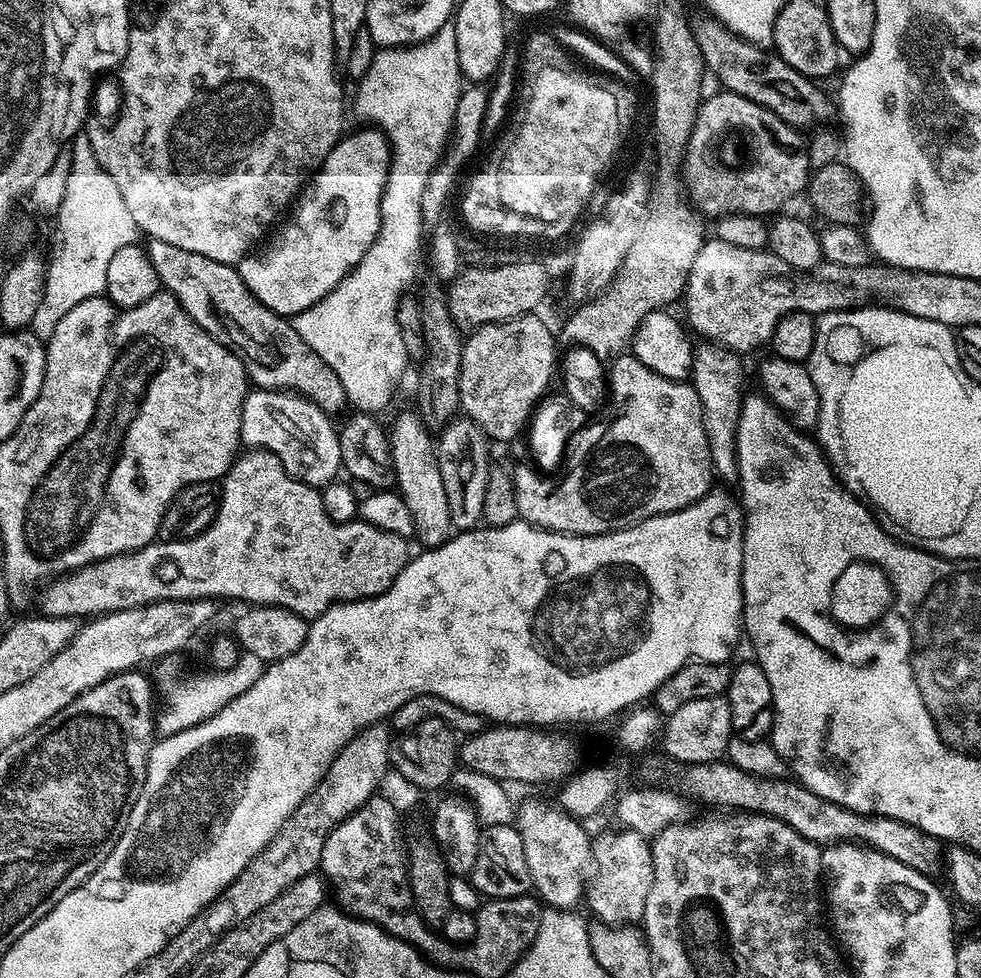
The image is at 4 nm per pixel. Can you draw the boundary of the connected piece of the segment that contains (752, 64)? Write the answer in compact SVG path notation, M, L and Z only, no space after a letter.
M710 14L704 16L691 21L692 33L702 51L705 67L718 78L725 91L763 106L795 128L812 123L827 110L828 100L811 77L799 74L775 51L766 53L761 45L742 39L716 17Z

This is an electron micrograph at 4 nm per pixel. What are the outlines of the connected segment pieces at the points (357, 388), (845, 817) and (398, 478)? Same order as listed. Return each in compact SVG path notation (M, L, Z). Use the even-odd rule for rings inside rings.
M451 22L444 24L429 40L403 48L380 48L370 70L355 85L356 112L369 125L380 129L388 138L392 150L392 162L388 165L388 177L380 203L380 225L378 234L366 250L364 257L356 263L334 290L326 294L314 306L291 317L291 324L299 337L306 342L337 374L345 387L347 403L359 412L380 414L392 400L392 391L400 384L404 371L410 368L405 343L402 342L396 311L402 297L407 293L416 267L420 264L420 239L426 225L422 214L422 194L426 182L445 155L446 145L454 132L456 107L462 91L462 77L458 66L458 42Z
M723 759L691 765L685 772L688 773L684 780L698 799L710 804L720 804L724 808L736 808L732 810L739 810L744 814L772 816L775 820L786 822L786 826L798 830L802 838L818 846L863 846L894 858L902 866L910 866L926 877L931 877L932 871L941 867L941 841L929 832L923 832L918 826L910 826L889 816L874 816L843 808L826 798L818 798L818 794L795 779L767 780L761 776L751 776Z
M419 411L400 412L392 428L390 424L390 443L394 484L410 509L410 518L414 518L415 539L421 540L425 549L437 548L449 539L453 526L450 506L446 503L446 489L442 487L442 470L438 470L433 433Z

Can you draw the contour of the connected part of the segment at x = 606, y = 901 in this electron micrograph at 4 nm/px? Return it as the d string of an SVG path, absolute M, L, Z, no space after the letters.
M619 830L594 844L594 875L586 892L586 904L592 907L595 919L613 926L636 926L643 921L646 894L654 882L654 866L649 841L637 832Z

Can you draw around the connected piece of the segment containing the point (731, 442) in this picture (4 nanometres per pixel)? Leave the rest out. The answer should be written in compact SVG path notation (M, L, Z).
M704 342L695 349L690 383L698 394L704 411L704 429L708 439L708 455L711 467L722 479L728 480L737 475L736 471L736 426L740 413L740 360L737 353L728 349Z

